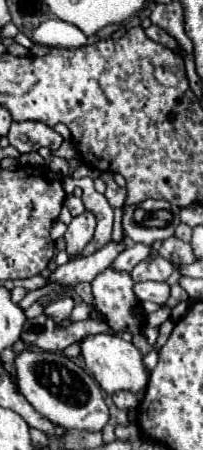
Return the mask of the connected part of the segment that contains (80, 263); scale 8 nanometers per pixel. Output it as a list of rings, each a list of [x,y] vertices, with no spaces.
[[[123,237],[119,243],[109,241],[105,247],[101,247],[99,251],[95,251],[89,257],[73,257],[67,265],[61,265],[55,269],[55,273],[49,277],[47,287],[43,289],[35,289],[29,291],[25,295],[25,299],[19,303],[21,309],[27,309],[31,303],[35,303],[39,297],[51,293],[51,291],[59,291],[65,289],[67,285],[75,285],[79,281],[93,281],[95,275],[103,273],[107,267],[111,267],[111,263],[117,259],[117,255],[121,251],[125,251],[127,247],[127,239]]]

